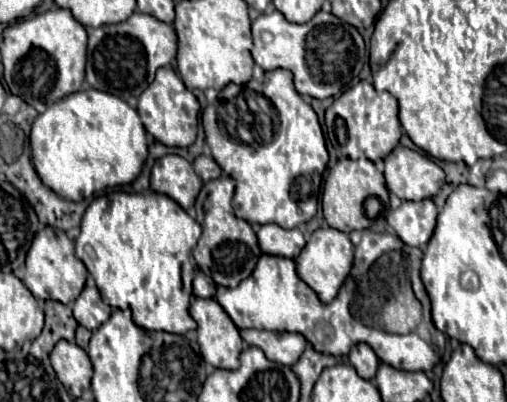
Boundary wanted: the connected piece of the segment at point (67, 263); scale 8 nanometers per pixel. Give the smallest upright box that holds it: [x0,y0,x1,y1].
[23,227,87,303]

